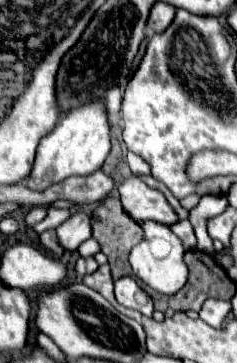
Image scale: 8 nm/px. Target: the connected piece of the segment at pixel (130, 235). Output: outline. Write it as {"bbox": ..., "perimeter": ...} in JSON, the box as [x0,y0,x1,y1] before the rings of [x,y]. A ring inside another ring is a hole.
{"bbox":[90,196,142,278],"perimeter":[[[106,196],[90,216],[92,238],[108,256],[112,278],[132,276],[128,254],[142,240],[142,228],[122,208],[120,198]]]}

